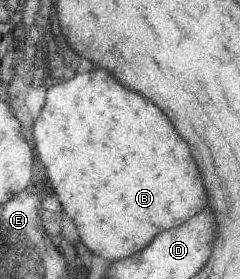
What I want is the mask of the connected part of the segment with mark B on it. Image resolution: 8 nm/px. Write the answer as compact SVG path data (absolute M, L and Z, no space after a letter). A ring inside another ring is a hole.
M100 68L84 72L84 74L74 74L70 80L64 80L60 84L50 86L45 94L46 102L44 102L42 110L33 121L34 148L36 148L42 164L46 166L53 191L56 190L58 196L60 196L61 210L64 210L64 214L68 214L68 217L74 220L76 230L78 230L77 234L80 234L78 237L84 246L92 252L92 255L102 256L102 258L112 260L112 262L120 260L120 258L126 258L126 256L142 250L159 232L178 226L181 222L198 214L208 204L200 172L198 172L198 168L196 168L196 164L190 156L190 150L188 150L186 142L176 134L176 130L172 128L172 124L168 122L168 118L162 114L162 110L158 106L154 106L146 98L140 98L140 94L120 86L112 74L108 74L106 70L100 70Z

